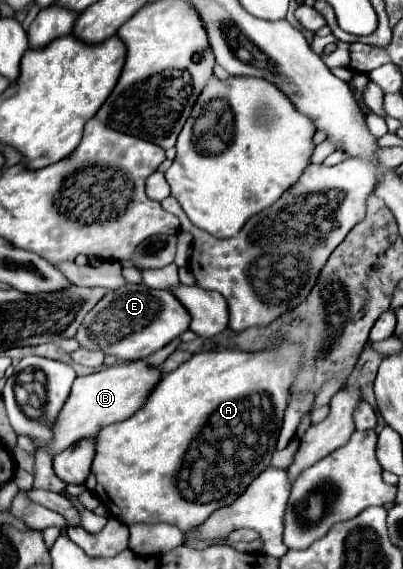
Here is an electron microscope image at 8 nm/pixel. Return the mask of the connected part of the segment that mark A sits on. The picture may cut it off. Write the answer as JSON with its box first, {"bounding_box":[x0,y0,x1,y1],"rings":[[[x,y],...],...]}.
{"bounding_box":[93,343,303,531],"rings":[[[283,343],[283,347],[273,347],[267,351],[259,353],[247,353],[241,349],[223,349],[223,351],[201,351],[195,353],[189,361],[179,365],[175,371],[167,373],[159,385],[153,389],[149,395],[147,403],[129,419],[121,423],[113,423],[109,427],[103,427],[101,433],[97,435],[97,453],[93,459],[93,471],[97,477],[97,487],[95,493],[99,501],[107,507],[107,511],[117,517],[125,525],[133,523],[169,523],[179,527],[181,531],[187,531],[193,525],[201,525],[213,511],[231,505],[243,491],[257,479],[257,475],[269,467],[271,455],[281,431],[283,423],[283,413],[287,409],[289,401],[289,389],[291,383],[295,381],[295,375],[299,373],[299,359],[303,359],[303,347],[295,347],[295,343]]]}

